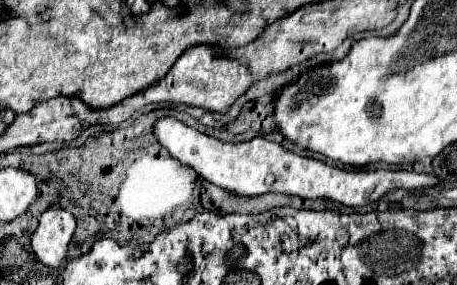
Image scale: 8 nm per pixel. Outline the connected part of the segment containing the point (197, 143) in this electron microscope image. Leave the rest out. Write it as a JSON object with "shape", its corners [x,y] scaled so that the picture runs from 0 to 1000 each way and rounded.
{"shape":[[[361,411],[344,425],[339,474],[348,502],[392,565],[418,579],[444,628],[466,649],[479,649],[514,684],[575,684],[575,677],[628,677],[654,684],[667,698],[724,698],[759,726],[794,726],[829,691],[838,691],[856,663],[908,663],[939,656],[965,642],[947,614],[921,614],[886,593],[825,593],[825,600],[790,600],[790,593],[746,593],[733,579],[716,579],[689,551],[650,544],[602,495],[580,481],[558,481],[536,502],[488,502],[462,474],[449,474],[379,411]]]}

